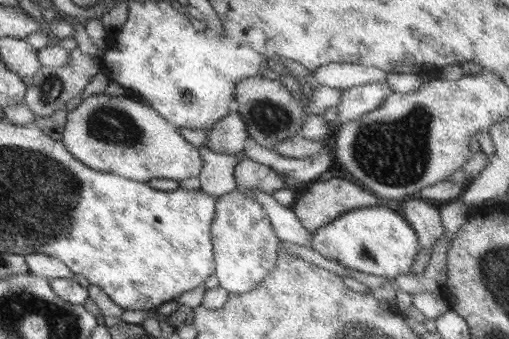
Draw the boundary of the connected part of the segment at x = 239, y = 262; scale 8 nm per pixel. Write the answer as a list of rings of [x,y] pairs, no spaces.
[[[238,188],[219,196],[215,209],[211,239],[219,286],[229,293],[247,293],[262,283],[268,272],[275,267],[281,240],[264,207],[254,197],[246,196]]]

